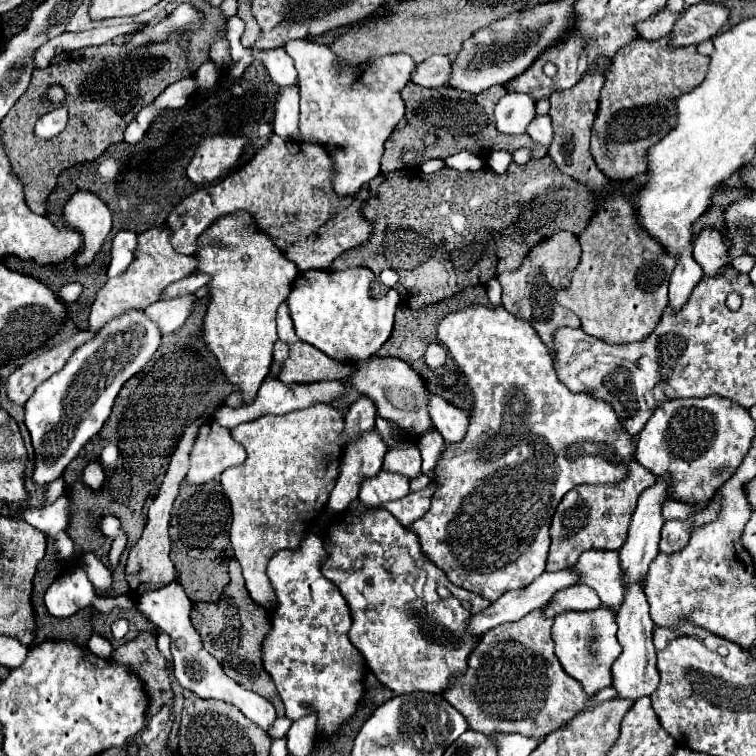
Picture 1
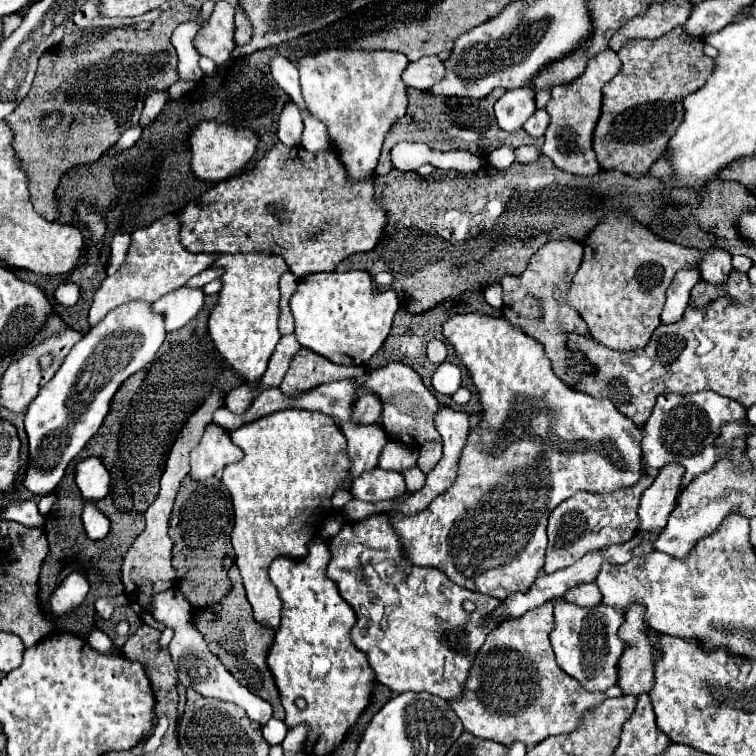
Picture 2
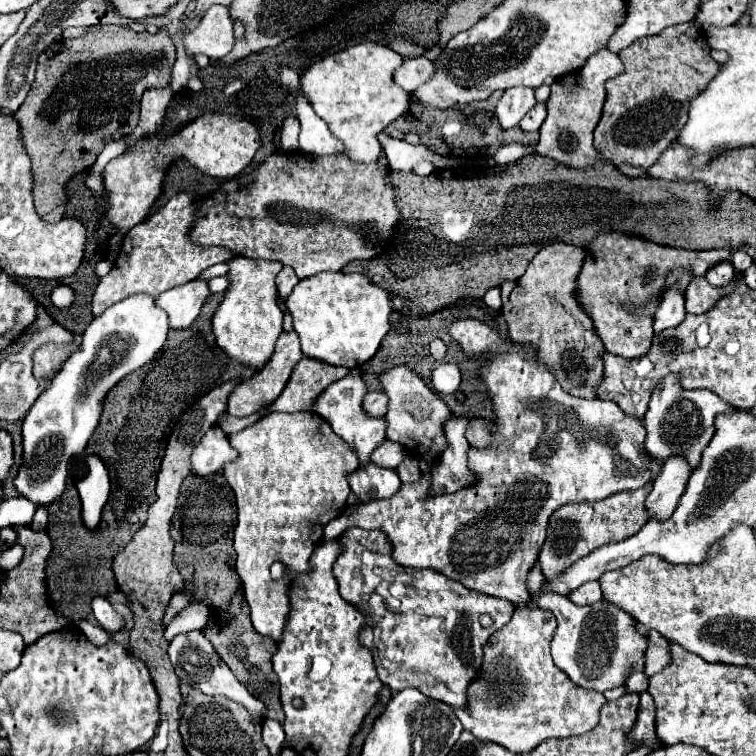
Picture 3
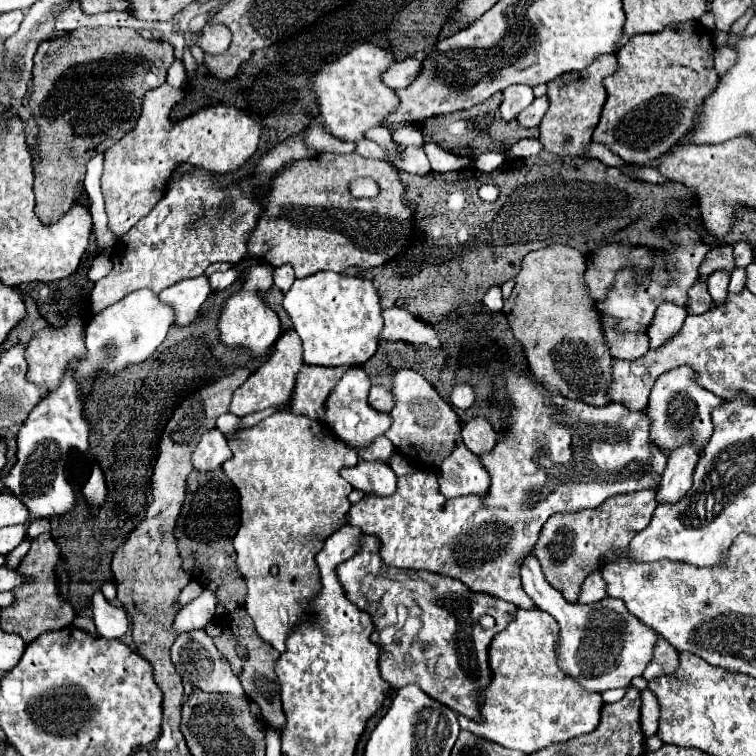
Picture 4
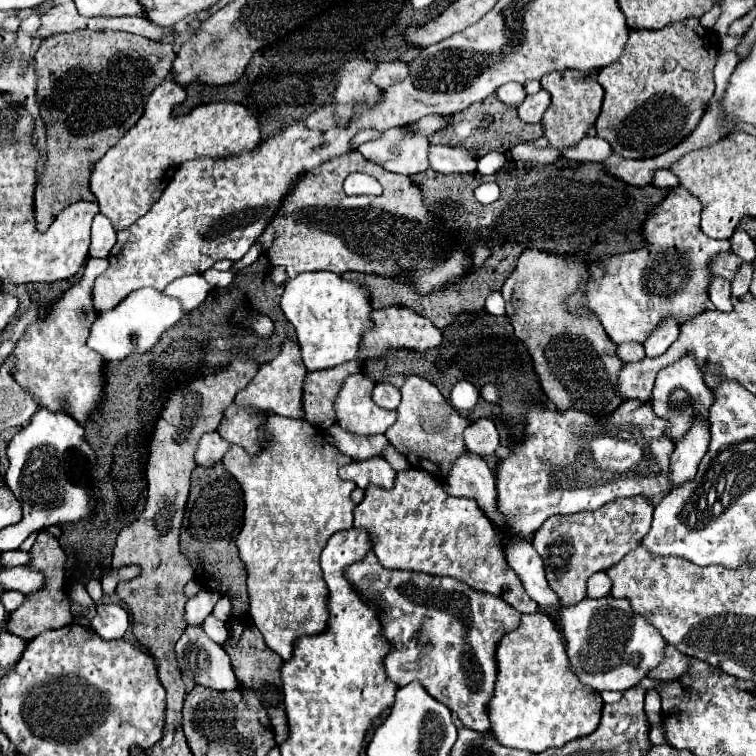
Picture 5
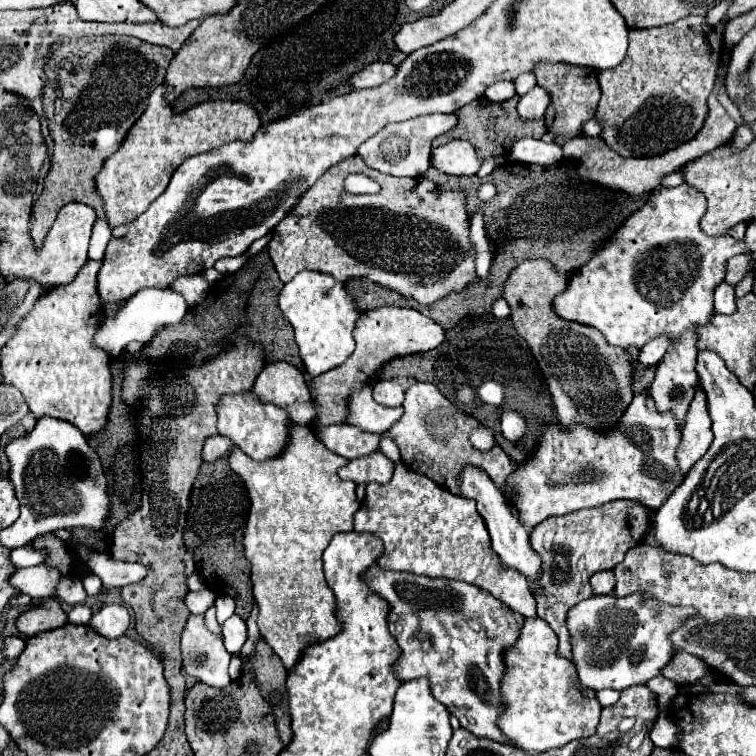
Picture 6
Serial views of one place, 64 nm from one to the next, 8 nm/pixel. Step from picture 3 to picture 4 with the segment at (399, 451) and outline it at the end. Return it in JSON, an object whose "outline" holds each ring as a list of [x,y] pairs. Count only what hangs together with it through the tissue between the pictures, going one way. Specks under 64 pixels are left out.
{"outline":[[[380,436],[380,438],[376,438],[366,450],[358,450],[358,454],[360,454],[360,458],[364,458],[364,460],[388,462],[388,460],[396,454],[396,446],[394,446],[388,438]]]}

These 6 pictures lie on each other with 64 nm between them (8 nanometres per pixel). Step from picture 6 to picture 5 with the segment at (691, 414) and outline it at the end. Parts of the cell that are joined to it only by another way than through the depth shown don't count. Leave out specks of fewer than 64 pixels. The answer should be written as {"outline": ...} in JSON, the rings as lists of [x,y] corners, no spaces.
{"outline":[[[694,422],[694,426],[688,430],[688,434],[676,444],[670,460],[670,474],[668,480],[672,482],[672,488],[684,486],[696,476],[698,464],[704,458],[710,442],[710,430],[702,422]]]}

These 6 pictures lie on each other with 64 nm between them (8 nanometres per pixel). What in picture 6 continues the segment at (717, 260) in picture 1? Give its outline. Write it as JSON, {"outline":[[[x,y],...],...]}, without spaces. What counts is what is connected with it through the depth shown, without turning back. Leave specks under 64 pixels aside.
{"outline":[[[720,282],[714,292],[714,310],[718,314],[734,314],[736,312],[736,298],[734,288],[726,282]]]}

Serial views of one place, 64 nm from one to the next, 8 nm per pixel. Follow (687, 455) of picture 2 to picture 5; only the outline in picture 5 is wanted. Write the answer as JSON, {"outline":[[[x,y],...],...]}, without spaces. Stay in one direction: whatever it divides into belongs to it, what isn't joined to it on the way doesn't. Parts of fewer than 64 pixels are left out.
{"outline":[[[684,356],[684,360],[678,360],[676,364],[664,368],[658,374],[650,402],[652,402],[656,416],[660,416],[662,420],[668,420],[668,428],[664,432],[666,432],[666,436],[670,436],[672,442],[682,440],[684,432],[688,432],[688,428],[692,426],[692,420],[696,420],[696,416],[700,416],[700,420],[704,420],[704,424],[710,426],[708,410],[714,404],[714,396],[712,396],[710,388],[704,384],[702,372],[696,368],[696,362],[692,360],[692,356]]]}

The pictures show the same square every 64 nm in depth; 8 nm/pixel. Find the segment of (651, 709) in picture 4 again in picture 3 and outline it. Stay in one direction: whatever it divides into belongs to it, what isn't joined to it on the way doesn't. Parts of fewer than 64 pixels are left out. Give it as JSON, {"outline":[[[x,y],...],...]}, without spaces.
{"outline":[[[648,692],[640,694],[640,706],[638,706],[638,716],[634,726],[628,732],[628,742],[634,746],[650,746],[650,748],[660,748],[662,742],[656,736],[656,722],[654,722],[654,700]]]}

